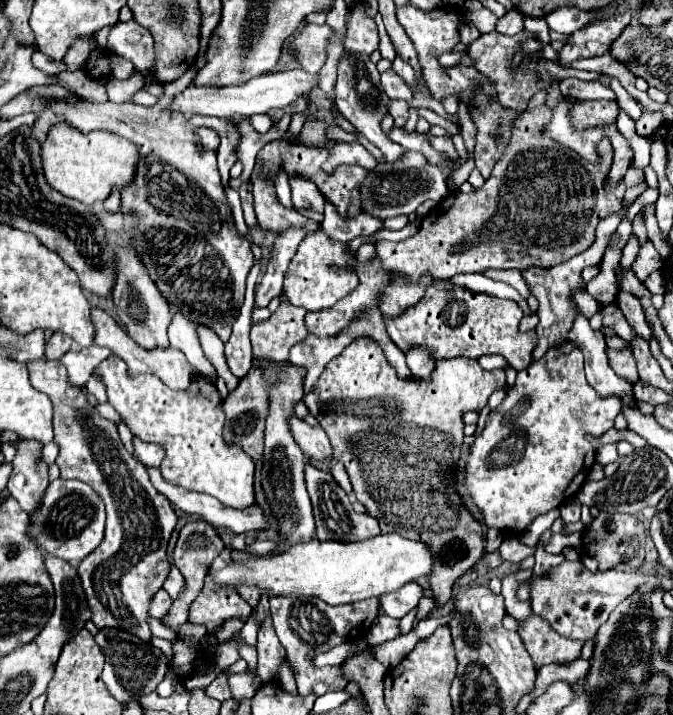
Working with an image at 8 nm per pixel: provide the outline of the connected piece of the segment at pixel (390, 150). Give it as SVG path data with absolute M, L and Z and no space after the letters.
M350 54L348 60L340 60L338 64L338 82L336 82L336 110L354 124L354 128L364 134L376 148L380 148L380 152L386 156L388 162L396 162L406 154L406 148L402 148L400 144L392 142L380 128L382 118L388 114L388 102L390 98L386 96L386 92L380 86L380 72L376 70L376 64L372 64L372 60L366 54Z

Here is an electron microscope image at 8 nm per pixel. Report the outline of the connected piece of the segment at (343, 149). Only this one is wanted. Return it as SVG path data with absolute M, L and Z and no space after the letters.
M332 142L326 149L329 152L329 158L322 169L328 174L332 174L334 168L338 164L344 164L344 162L346 164L358 164L358 166L364 166L368 170L376 170L376 166L378 166L378 160L358 142Z

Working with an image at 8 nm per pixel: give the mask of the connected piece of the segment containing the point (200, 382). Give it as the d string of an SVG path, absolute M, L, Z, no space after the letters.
M108 356L104 362L100 362L94 370L94 374L104 382L108 392L108 404L114 406L114 410L122 416L124 424L132 430L134 436L138 436L144 442L160 444L166 450L166 458L160 466L162 478L174 486L186 488L190 492L204 492L214 498L218 498L222 504L232 508L246 508L254 504L254 460L236 444L228 444L222 436L224 432L224 398L220 396L216 384L204 376L194 374L190 386L186 390L170 390L160 378L152 374L142 374L136 378L130 378L128 368L124 362L116 356Z

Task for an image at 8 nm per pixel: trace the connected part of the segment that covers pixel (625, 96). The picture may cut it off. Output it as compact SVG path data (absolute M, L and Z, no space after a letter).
M612 78L610 87L616 94L619 108L624 110L633 120L636 121L642 114L637 102L630 96L630 94L628 94L616 78Z

